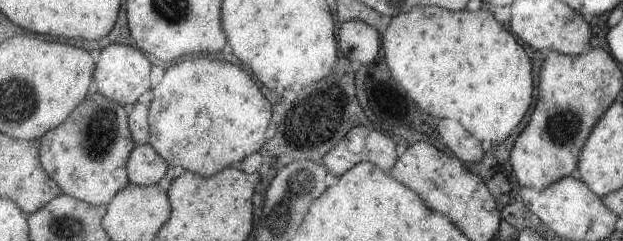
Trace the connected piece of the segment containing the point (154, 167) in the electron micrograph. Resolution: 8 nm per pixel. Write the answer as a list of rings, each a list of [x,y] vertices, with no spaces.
[[[150,143],[138,145],[129,158],[129,182],[158,185],[169,168],[168,161]]]

